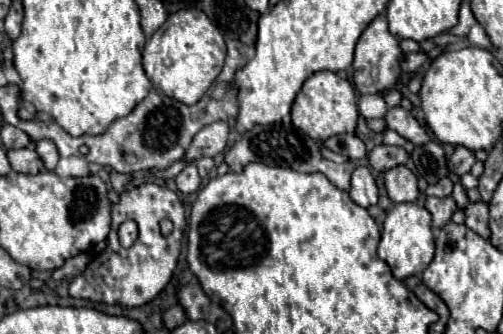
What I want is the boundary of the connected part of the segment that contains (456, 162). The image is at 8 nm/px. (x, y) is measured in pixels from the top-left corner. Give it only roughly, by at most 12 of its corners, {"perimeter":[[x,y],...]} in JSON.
{"perimeter":[[459,145],[447,165],[465,175],[475,163],[473,151]]}

